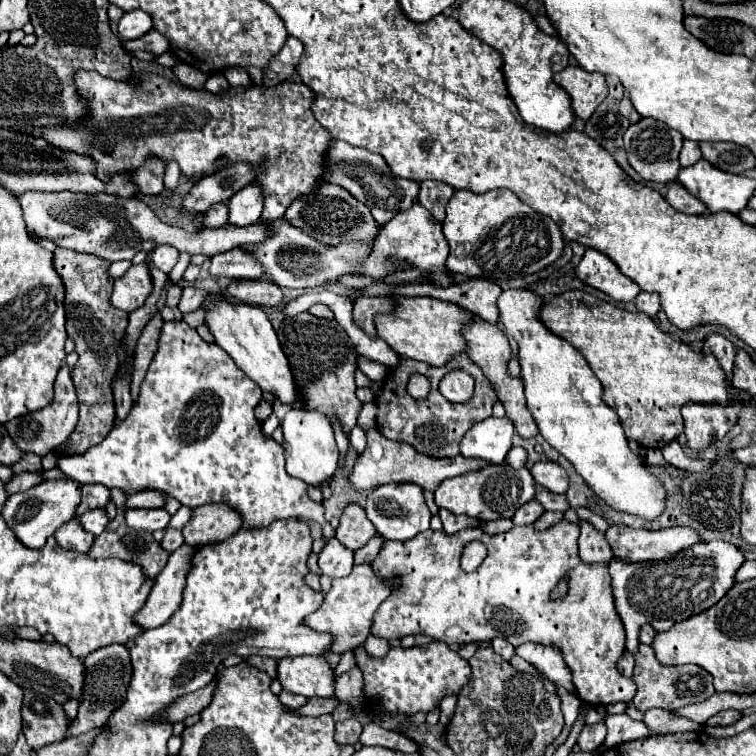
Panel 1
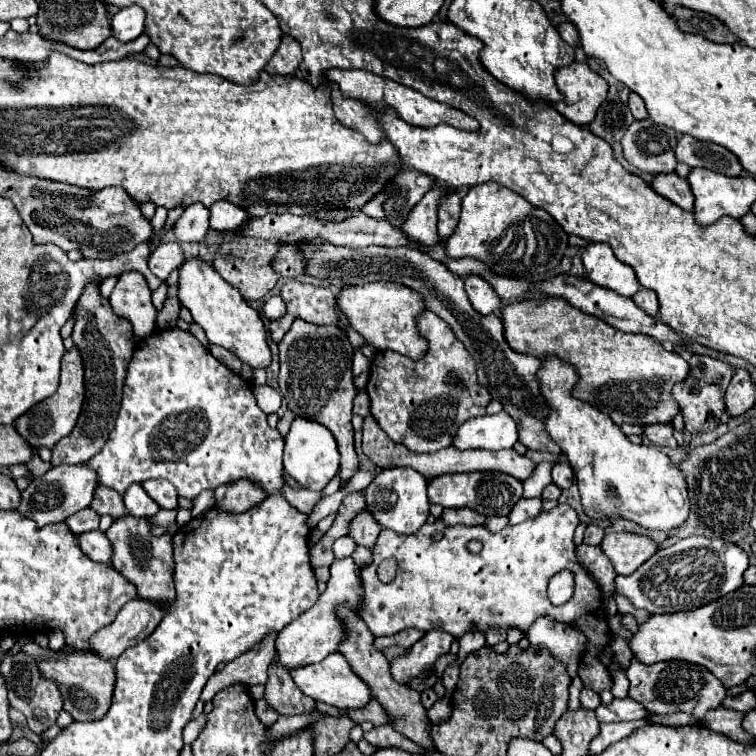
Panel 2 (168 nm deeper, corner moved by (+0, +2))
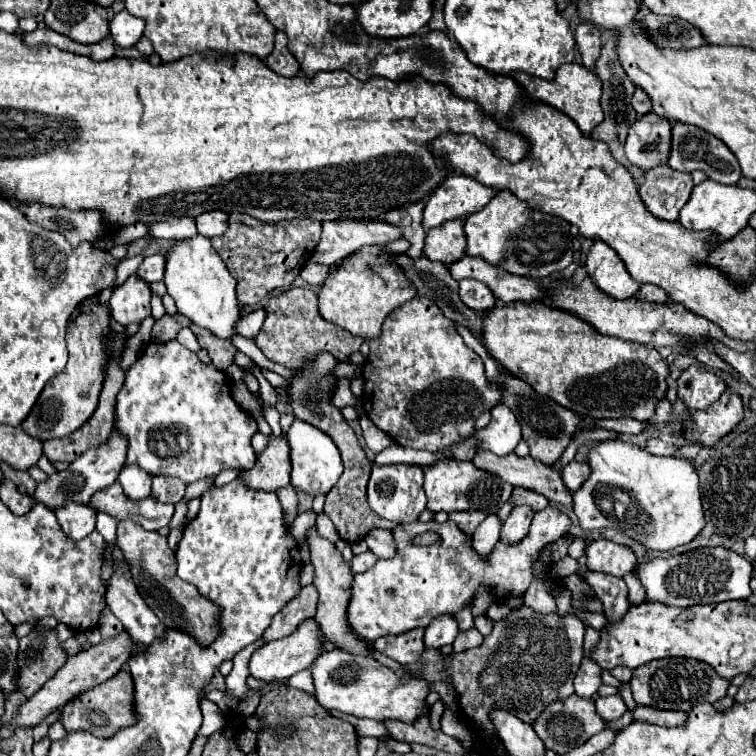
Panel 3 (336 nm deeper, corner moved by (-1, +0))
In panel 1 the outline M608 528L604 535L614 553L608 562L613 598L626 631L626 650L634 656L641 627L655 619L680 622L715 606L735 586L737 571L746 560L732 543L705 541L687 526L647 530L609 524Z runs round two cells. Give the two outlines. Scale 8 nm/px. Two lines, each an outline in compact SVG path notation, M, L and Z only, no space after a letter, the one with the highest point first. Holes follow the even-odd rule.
M609 524L604 534L607 543L611 546L614 556L627 562L663 560L685 551L690 546L704 541L700 534L687 526L674 526L658 530L634 529L628 525Z
M704 540L663 560L627 562L620 557L613 556L608 562L608 571L612 576L615 607L626 631L626 650L628 653L636 655L640 644L640 628L653 623L655 619L672 619L680 622L680 620L694 617L694 615L715 606L715 603L718 603L727 594L727 591L735 586L737 571L745 560L746 557L737 546L721 540Z

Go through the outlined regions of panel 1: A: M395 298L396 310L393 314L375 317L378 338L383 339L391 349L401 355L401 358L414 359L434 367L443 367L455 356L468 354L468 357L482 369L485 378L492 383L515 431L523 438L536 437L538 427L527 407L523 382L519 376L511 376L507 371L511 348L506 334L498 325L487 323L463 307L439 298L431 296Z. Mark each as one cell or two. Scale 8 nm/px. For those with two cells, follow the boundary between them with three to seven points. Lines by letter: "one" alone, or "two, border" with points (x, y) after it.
A: two, border (475, 315), (473, 321), (462, 332), (468, 353)

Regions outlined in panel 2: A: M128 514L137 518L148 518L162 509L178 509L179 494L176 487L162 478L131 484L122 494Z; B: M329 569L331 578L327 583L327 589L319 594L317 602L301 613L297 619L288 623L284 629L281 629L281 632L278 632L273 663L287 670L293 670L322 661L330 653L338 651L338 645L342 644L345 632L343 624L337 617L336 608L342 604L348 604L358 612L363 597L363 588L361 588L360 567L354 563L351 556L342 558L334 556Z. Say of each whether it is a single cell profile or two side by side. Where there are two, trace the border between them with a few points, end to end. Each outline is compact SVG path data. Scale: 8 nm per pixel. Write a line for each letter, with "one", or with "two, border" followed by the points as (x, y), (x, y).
A: two, border (143, 485), (145, 492), (160, 507)
B: one

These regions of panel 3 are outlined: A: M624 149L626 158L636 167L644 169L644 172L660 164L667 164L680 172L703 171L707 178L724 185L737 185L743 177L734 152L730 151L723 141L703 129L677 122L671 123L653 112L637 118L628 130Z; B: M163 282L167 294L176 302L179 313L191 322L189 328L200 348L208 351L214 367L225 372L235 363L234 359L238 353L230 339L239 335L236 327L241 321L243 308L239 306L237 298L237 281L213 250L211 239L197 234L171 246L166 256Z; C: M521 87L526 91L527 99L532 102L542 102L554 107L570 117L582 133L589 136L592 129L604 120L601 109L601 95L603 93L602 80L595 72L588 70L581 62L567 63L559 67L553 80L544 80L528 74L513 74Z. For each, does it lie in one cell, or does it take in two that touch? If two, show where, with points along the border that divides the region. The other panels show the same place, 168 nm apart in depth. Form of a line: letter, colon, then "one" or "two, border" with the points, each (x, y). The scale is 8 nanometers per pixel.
A: two, border (672, 123), (670, 143), (667, 163)
B: two, border (191, 324), (195, 323), (215, 337), (223, 338), (229, 342)
C: one

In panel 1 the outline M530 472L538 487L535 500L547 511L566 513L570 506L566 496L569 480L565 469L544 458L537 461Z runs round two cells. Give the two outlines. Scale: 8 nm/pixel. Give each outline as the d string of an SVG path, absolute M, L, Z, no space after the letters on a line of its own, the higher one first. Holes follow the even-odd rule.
M544 458L530 468L531 476L538 488L550 493L566 494L569 488L567 472L558 463Z
M538 488L535 500L550 512L566 513L570 509L566 494L550 493L546 489Z

